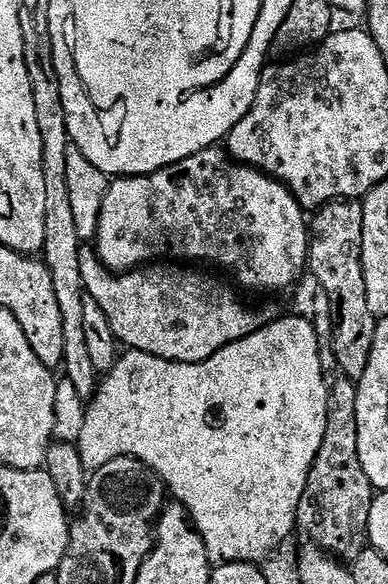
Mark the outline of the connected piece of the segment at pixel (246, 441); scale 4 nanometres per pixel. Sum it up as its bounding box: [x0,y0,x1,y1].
[75,315,329,564]

